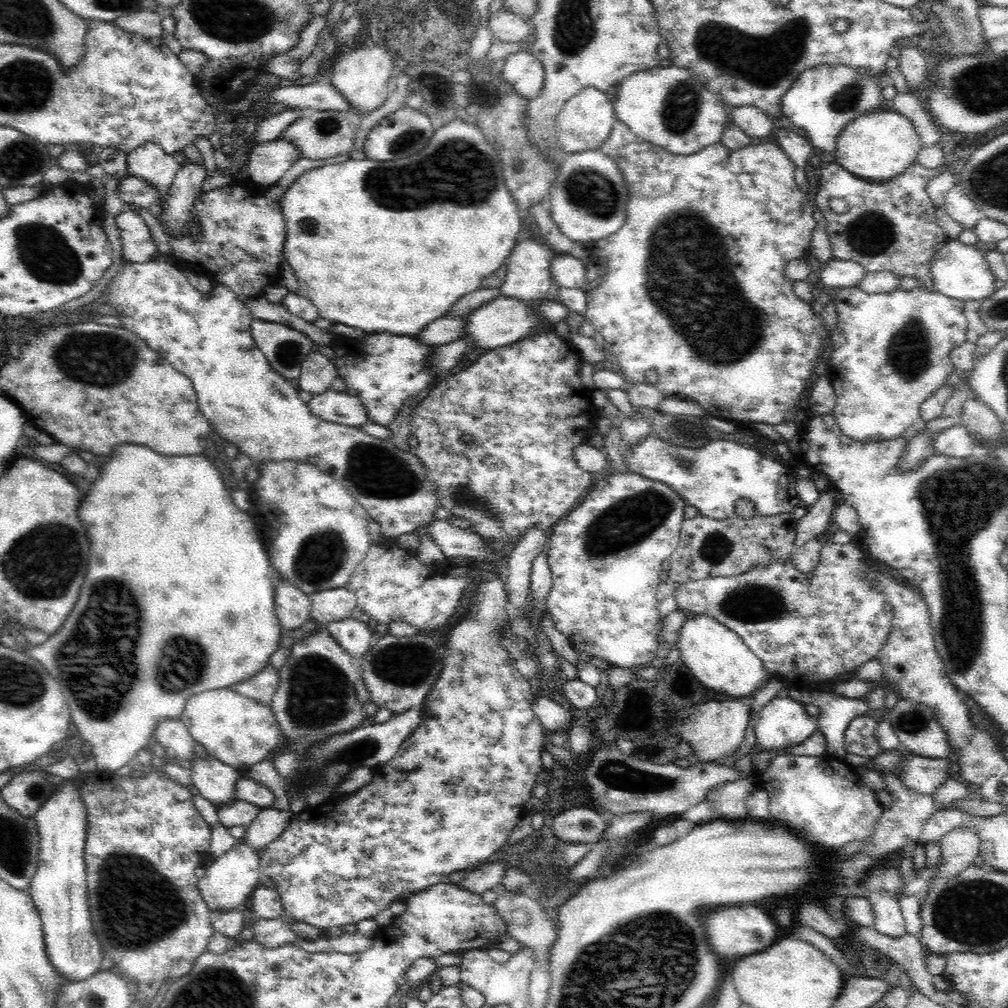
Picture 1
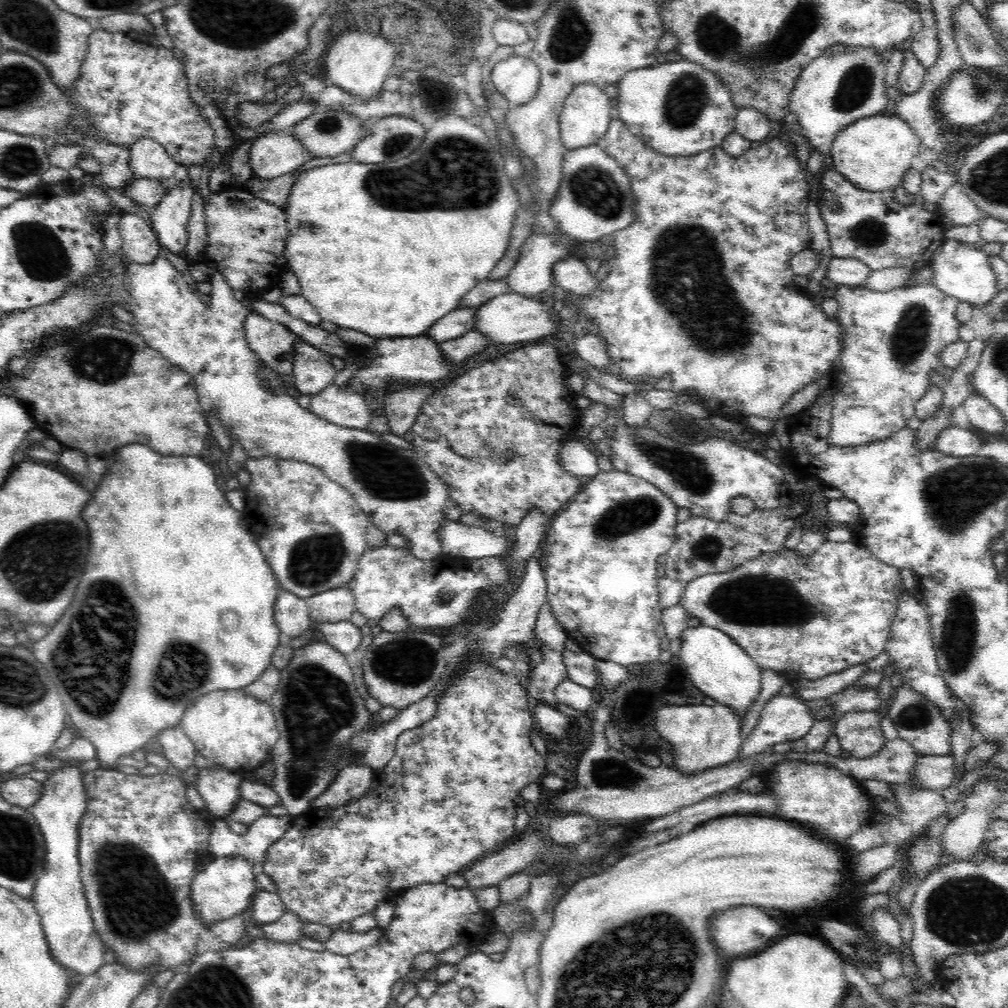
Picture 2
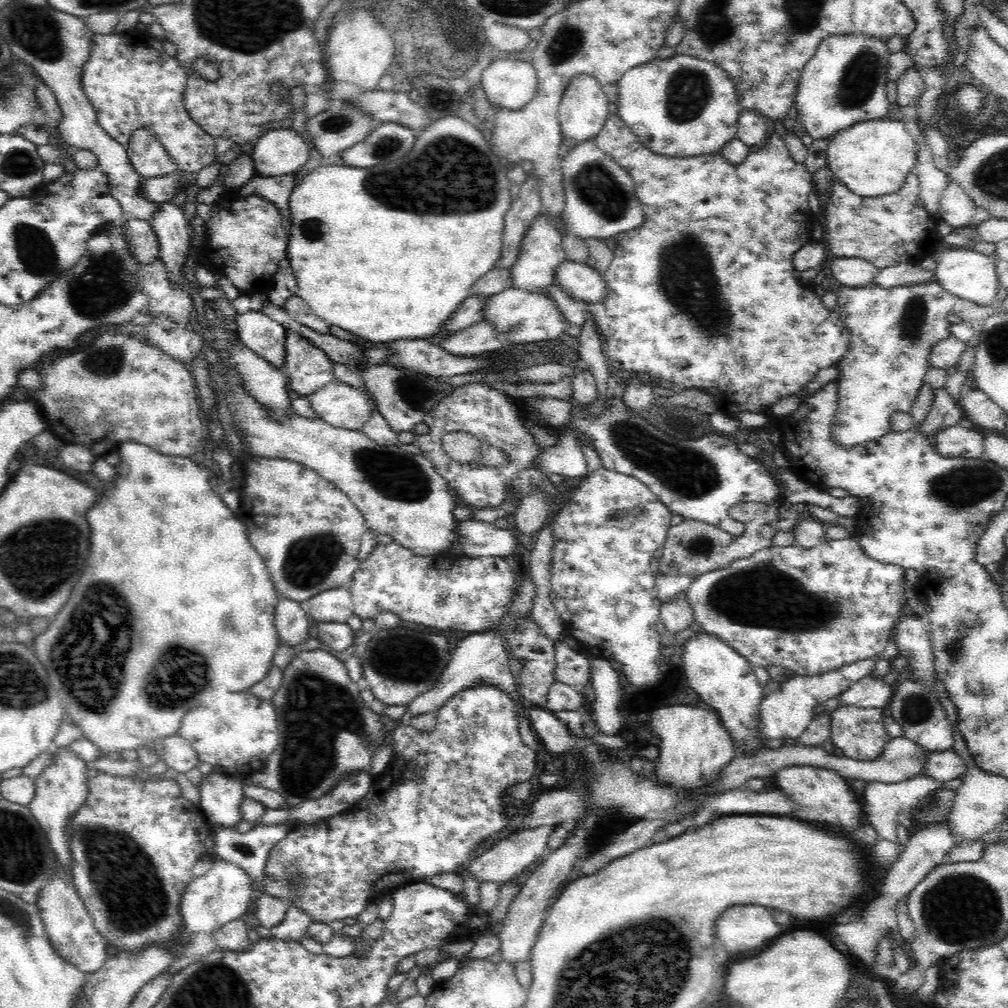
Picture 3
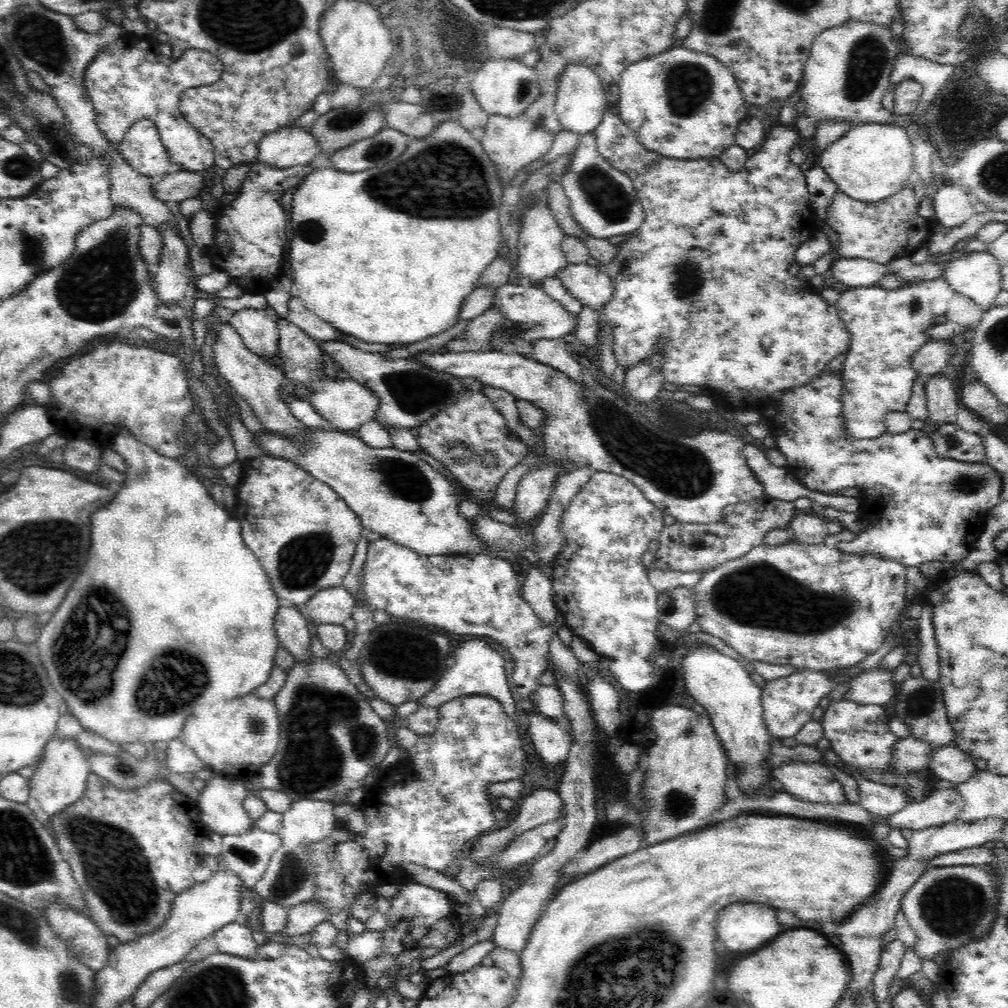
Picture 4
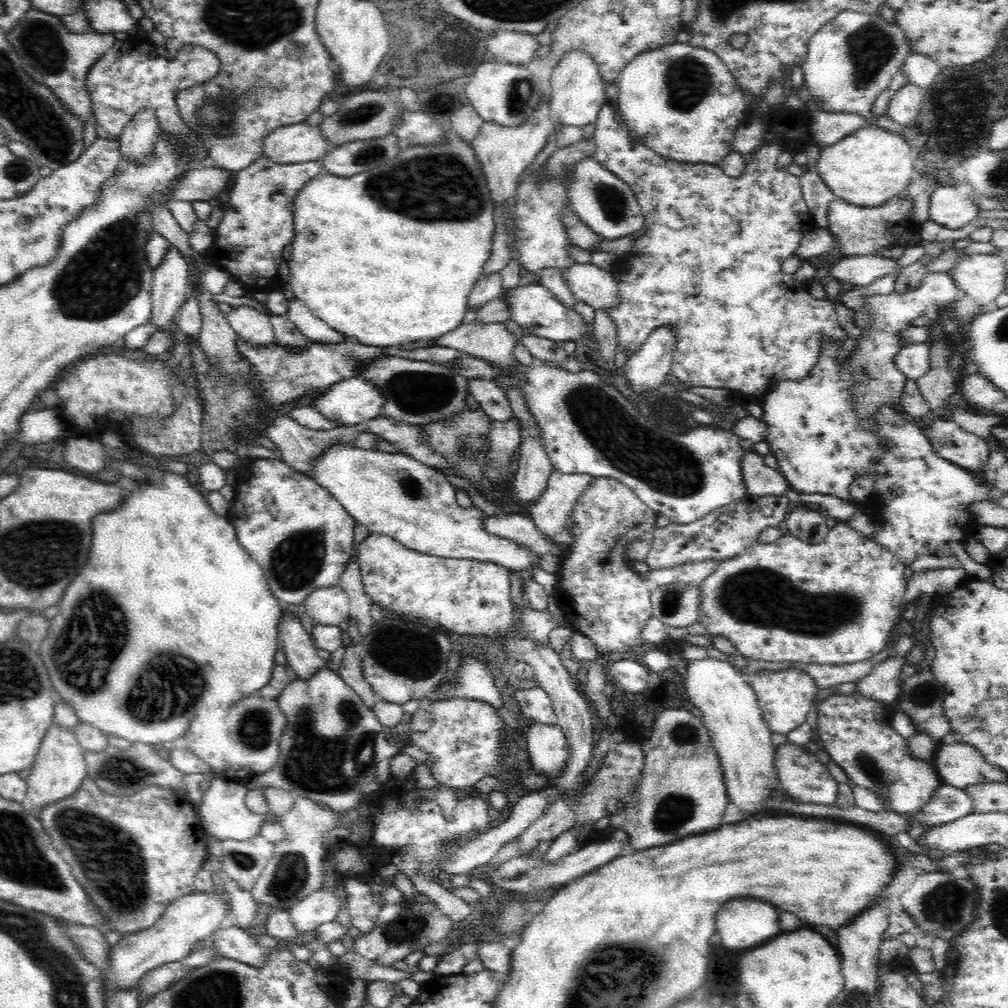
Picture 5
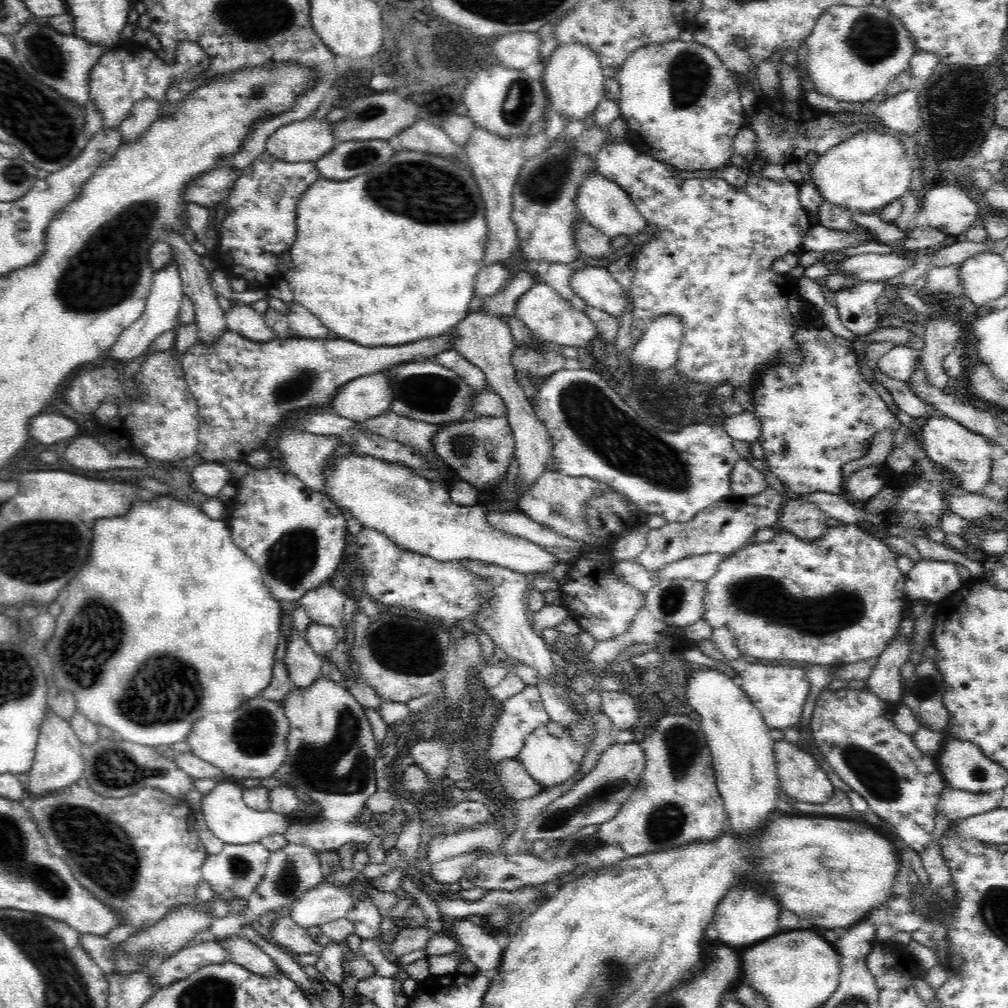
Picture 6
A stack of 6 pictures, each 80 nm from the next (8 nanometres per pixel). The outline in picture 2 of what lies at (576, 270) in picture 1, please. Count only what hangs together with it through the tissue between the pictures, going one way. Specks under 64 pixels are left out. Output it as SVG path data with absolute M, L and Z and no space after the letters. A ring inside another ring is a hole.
M570 254L554 265L553 280L564 291L576 293L581 297L593 293L600 284L588 271L584 260L572 257Z

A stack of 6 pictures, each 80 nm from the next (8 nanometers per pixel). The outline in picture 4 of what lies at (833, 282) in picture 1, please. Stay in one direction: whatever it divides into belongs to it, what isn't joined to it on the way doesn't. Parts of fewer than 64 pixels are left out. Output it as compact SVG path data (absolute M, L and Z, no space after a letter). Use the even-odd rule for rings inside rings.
M846 258L833 260L829 273L837 282L850 287L869 287L876 285L887 271L887 264L872 262L865 258Z

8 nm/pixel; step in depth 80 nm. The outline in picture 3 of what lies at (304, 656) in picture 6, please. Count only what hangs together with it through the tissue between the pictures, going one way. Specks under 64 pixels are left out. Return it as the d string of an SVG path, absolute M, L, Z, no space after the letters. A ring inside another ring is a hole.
M281 596L275 606L274 623L279 640L293 648L310 638L310 620L300 603Z

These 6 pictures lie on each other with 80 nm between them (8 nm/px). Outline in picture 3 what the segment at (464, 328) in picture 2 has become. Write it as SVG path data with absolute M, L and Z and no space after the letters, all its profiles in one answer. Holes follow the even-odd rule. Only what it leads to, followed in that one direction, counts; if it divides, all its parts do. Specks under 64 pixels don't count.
M468 296L457 308L456 312L452 313L449 319L439 328L439 333L453 335L483 320L483 310L487 298L488 296Z

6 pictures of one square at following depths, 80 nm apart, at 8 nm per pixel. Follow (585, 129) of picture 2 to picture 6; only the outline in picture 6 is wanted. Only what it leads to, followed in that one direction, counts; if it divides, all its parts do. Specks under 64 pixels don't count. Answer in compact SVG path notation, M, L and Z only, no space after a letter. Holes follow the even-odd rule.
M581 42L558 45L545 61L545 71L541 79L550 103L549 112L564 115L568 121L588 119L608 93L604 86L606 77L598 55Z

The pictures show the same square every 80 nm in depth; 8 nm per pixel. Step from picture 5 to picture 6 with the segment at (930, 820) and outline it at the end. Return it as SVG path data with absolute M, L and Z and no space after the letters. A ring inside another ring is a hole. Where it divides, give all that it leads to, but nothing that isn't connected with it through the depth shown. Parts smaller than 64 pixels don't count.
M946 786L938 801L936 812L944 814L948 820L954 820L998 809L999 805L1000 796L997 793L971 793Z

